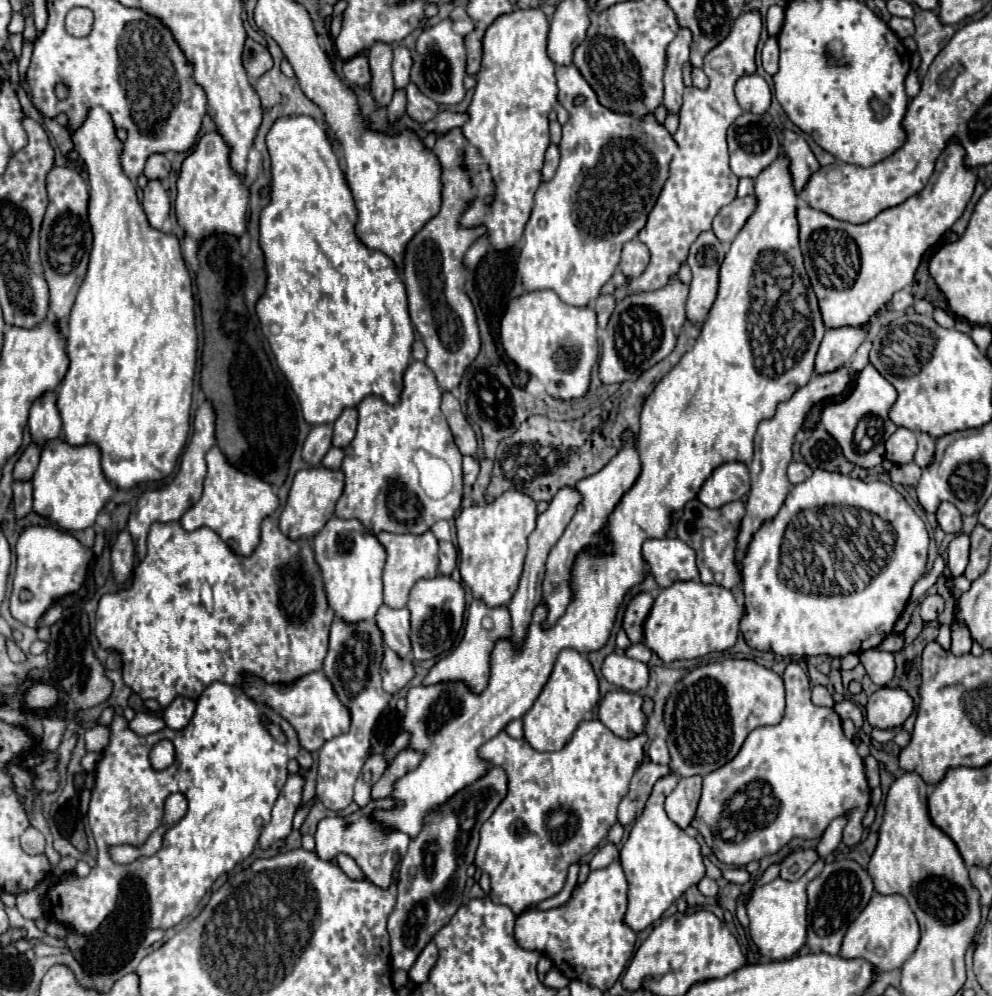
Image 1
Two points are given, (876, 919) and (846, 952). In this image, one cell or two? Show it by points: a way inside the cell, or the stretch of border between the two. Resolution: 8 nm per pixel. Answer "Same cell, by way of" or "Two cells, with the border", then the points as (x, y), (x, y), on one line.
Same cell, by way of (848, 940)

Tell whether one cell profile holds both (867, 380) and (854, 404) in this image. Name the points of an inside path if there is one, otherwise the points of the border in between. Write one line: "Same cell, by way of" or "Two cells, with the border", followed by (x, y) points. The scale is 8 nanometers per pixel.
Same cell, by way of (866, 397)

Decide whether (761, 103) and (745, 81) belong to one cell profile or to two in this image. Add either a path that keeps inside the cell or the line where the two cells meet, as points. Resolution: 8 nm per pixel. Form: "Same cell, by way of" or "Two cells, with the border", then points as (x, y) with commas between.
Same cell, by way of (743, 94)

